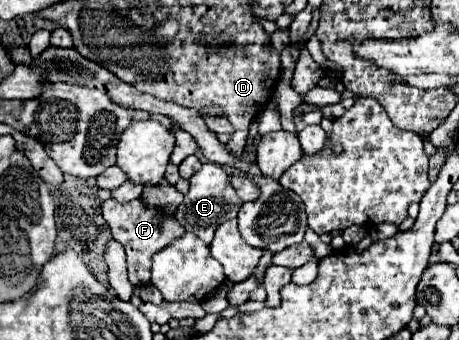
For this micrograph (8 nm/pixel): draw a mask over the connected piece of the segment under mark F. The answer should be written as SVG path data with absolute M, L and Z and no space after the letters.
M108 199L102 203L102 217L106 225L112 231L112 237L124 245L126 249L126 267L128 267L128 281L132 285L146 285L150 283L150 267L152 267L152 255L168 247L172 241L184 235L182 225L174 217L166 217L160 209L146 209L140 199L118 203L114 199Z

